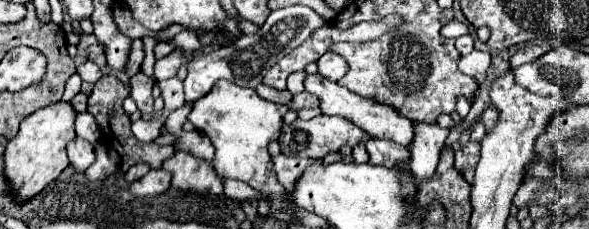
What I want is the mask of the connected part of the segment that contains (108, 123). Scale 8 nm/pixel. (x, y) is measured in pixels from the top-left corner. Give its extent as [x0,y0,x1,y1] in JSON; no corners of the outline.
[88,75,174,171]

